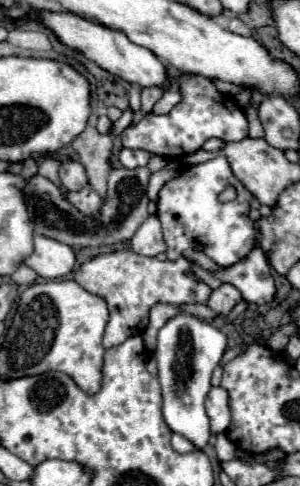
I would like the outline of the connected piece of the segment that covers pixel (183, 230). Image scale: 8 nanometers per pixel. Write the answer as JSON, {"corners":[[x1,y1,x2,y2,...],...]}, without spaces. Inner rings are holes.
{"corners":[[216,156,204,164,182,168,182,174,162,188,158,200,156,216,162,222,164,240,168,244,166,256,170,260,176,260,180,252,192,246,210,256,222,268,236,264,238,260,248,256,256,242,254,222,246,216,250,212,250,202,252,194,240,184,240,180,236,180,226,156],[230,184,238,190,236,200,220,202,218,194]]}

